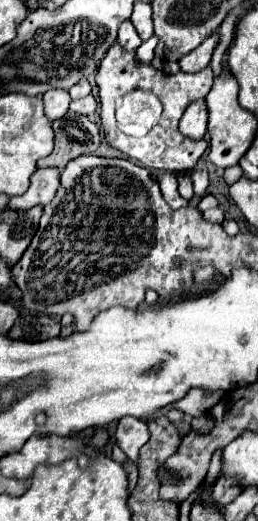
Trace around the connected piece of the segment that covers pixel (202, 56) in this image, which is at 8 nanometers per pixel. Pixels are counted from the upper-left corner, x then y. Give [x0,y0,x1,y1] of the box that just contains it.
[178,34,220,72]

